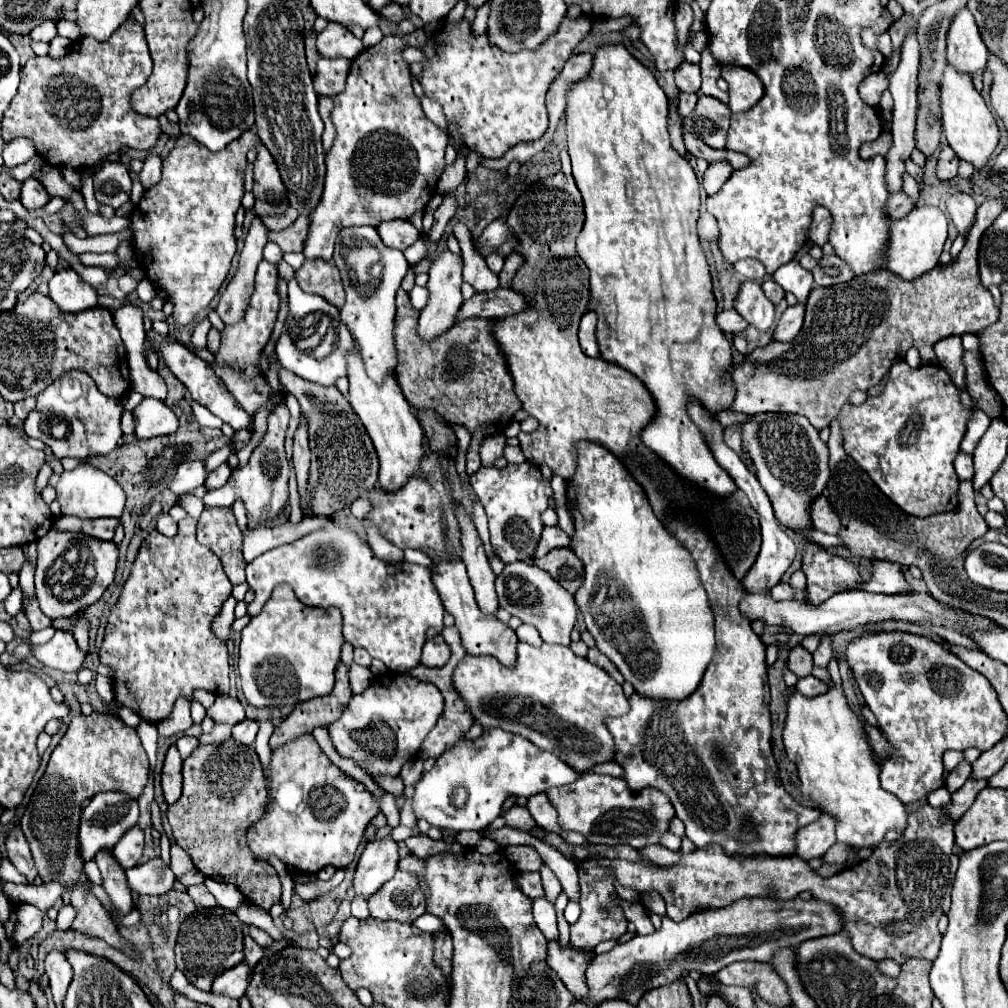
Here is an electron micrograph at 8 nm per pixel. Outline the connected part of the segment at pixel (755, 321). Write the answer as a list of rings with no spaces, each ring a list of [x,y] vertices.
[[[741,282],[733,308],[757,330],[769,330],[775,316],[775,306],[763,294],[759,282]]]

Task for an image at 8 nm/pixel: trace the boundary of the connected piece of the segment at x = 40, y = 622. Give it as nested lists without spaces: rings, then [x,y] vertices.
[[[35,598],[27,602],[27,606],[25,606],[25,614],[27,614],[27,620],[29,620],[29,624],[31,624],[33,630],[41,630],[41,628],[51,626],[51,618],[47,618],[47,616],[39,610]]]

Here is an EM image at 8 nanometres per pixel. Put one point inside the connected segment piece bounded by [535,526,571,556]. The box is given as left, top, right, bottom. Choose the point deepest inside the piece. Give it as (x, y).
(553, 537)

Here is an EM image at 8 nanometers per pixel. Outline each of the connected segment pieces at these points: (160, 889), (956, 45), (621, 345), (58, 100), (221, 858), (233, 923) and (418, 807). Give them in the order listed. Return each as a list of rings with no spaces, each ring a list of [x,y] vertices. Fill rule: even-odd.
[[[153,858],[145,864],[129,868],[127,870],[127,882],[129,882],[131,890],[137,894],[161,896],[173,888],[175,874],[171,872],[171,868],[167,868],[163,864],[161,858]]]
[[[969,8],[955,16],[947,36],[947,60],[961,74],[973,74],[987,64],[987,48],[981,40],[975,18]]]
[[[621,44],[597,50],[589,78],[577,82],[567,94],[567,148],[573,162],[573,176],[585,202],[585,224],[577,236],[577,250],[591,272],[591,302],[599,318],[599,356],[633,372],[653,396],[657,410],[641,430],[641,442],[685,482],[707,494],[729,498],[737,490],[737,484],[715,462],[701,430],[687,416],[687,404],[693,398],[713,416],[727,410],[735,398],[735,386],[731,384],[731,342],[715,324],[717,300],[713,296],[709,264],[697,236],[699,182],[691,164],[671,148],[665,92],[651,70],[637,62]]]
[[[125,22],[117,32],[105,40],[93,40],[91,36],[81,38],[73,44],[73,52],[65,60],[51,60],[49,56],[39,58],[33,56],[21,68],[21,84],[19,92],[11,100],[11,106],[3,114],[1,136],[5,142],[15,138],[29,138],[37,150],[37,154],[51,166],[71,166],[75,170],[91,168],[97,160],[101,160],[109,152],[119,152],[121,146],[129,146],[135,150],[151,150],[161,134],[161,126],[157,118],[139,116],[129,106],[131,92],[145,84],[151,74],[153,62],[149,56],[145,32],[137,22]]]
[[[231,742],[231,744],[199,744],[193,754],[183,760],[183,794],[181,798],[167,808],[167,818],[173,828],[175,842],[191,856],[195,868],[213,880],[227,880],[237,884],[241,892],[259,908],[269,910],[273,904],[279,902],[281,896],[281,882],[275,874],[275,868],[255,854],[247,846],[247,830],[261,820],[267,808],[267,788],[263,770],[259,764],[259,756],[251,746]]]
[[[221,906],[215,908],[201,908],[185,918],[179,928],[177,946],[175,946],[175,960],[177,968],[187,976],[191,984],[197,988],[211,988],[211,982],[217,974],[233,968],[243,960],[243,924],[235,916],[235,912],[225,910]]]
[[[485,728],[483,734],[481,734],[479,738],[475,738],[475,740],[459,740],[459,744],[455,744],[455,748],[447,750],[443,756],[437,758],[437,762],[435,762],[435,766],[433,766],[431,772],[427,772],[427,774],[421,776],[421,780],[415,784],[413,810],[415,810],[415,816],[425,818],[425,820],[427,820],[431,826],[435,826],[435,828],[451,828],[451,830],[459,830],[459,832],[461,832],[461,830],[481,830],[481,828],[487,828],[487,826],[501,814],[501,806],[503,806],[503,802],[505,802],[509,796],[519,796],[519,794],[521,794],[521,796],[527,796],[527,798],[529,798],[529,796],[533,796],[533,794],[537,794],[537,792],[545,792],[545,790],[553,788],[553,786],[571,784],[571,782],[577,780],[577,776],[581,776],[581,774],[575,774],[575,770],[569,768],[567,764],[563,764],[563,760],[559,760],[557,756],[539,750],[539,748],[537,748],[535,744],[531,744],[527,738],[517,736],[517,734],[511,734],[511,732],[505,732],[505,730],[501,730],[501,728]]]

